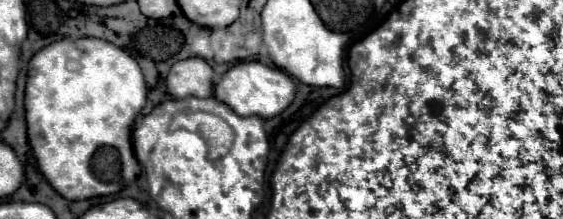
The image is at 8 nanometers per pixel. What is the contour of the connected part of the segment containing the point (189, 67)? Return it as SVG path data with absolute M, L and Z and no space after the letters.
M203 58L175 62L167 76L167 92L173 98L213 96L213 68Z

